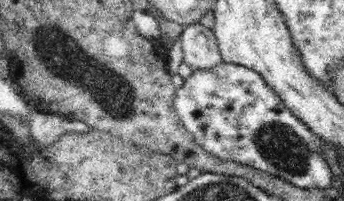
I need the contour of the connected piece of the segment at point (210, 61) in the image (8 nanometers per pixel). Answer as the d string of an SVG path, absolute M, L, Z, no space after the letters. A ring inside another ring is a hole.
M194 22L184 27L180 38L183 61L192 70L214 72L224 62L213 29L207 28L200 22Z

